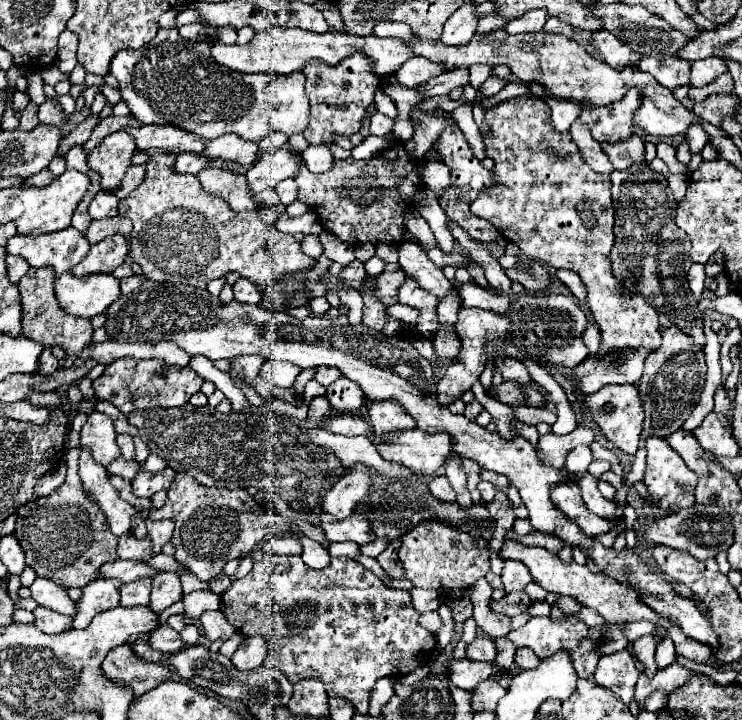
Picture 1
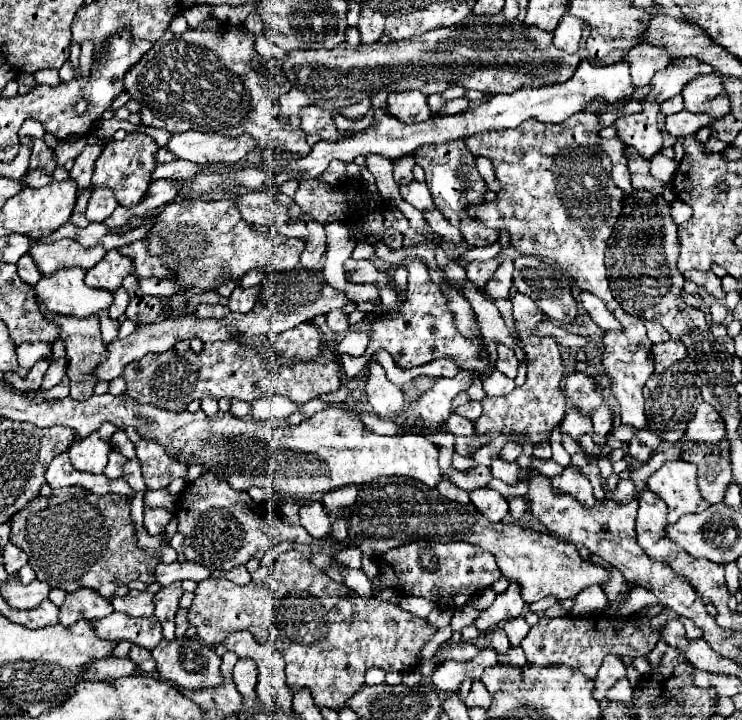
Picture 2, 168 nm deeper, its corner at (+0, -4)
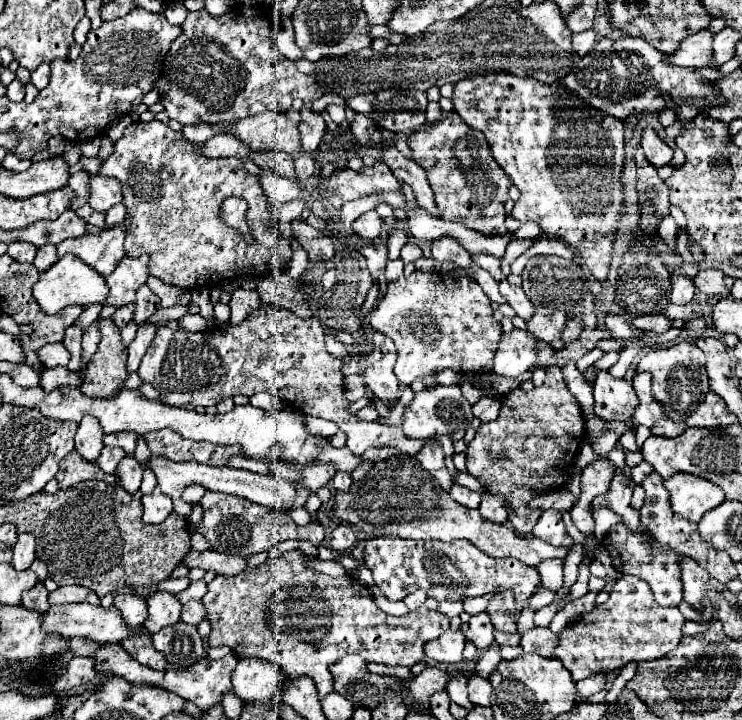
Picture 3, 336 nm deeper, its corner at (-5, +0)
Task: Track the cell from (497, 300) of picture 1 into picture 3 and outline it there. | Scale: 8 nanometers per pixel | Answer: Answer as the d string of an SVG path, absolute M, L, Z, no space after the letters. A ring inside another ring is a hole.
M609 338L600 340L597 343L597 347L599 347L604 353L608 353L612 351L621 351L625 345L620 339Z

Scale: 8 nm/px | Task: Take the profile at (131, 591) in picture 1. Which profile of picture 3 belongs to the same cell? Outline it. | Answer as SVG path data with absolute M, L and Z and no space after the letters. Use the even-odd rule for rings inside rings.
M133 593L115 595L115 607L121 611L121 617L123 617L123 621L129 629L135 629L135 627L143 625L147 603L141 597L137 597Z

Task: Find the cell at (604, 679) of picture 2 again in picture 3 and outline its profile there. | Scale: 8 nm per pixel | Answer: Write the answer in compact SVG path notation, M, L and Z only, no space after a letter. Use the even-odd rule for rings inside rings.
M593 675L593 677L587 677L583 681L577 681L579 697L587 699L589 695L593 695L597 691L603 691L605 685L607 685L607 675Z

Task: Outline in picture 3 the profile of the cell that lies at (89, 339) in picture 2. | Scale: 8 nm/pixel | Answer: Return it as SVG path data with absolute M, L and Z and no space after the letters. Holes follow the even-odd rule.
M97 319L101 343L87 365L81 391L87 397L113 397L123 389L127 379L127 347L121 343L121 331L111 319Z

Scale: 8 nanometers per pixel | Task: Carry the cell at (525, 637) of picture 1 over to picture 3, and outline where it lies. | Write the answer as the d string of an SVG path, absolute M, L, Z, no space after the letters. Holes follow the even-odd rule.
M623 575L615 581L609 600L595 606L595 621L581 621L567 625L555 649L557 659L569 667L573 681L597 673L613 673L631 661L653 661L665 657L681 641L681 627L685 617L677 607L661 607L653 599L649 585L633 575Z

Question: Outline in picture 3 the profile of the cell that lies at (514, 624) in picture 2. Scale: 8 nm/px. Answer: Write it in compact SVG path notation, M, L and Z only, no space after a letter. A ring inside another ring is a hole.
M533 627L531 631L521 633L521 647L525 651L539 653L541 657L555 657L553 649L557 647L557 643L559 643L559 639L551 629Z

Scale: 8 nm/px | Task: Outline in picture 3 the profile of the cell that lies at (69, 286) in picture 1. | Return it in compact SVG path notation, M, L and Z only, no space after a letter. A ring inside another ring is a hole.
M63 255L53 267L43 271L33 285L33 297L41 305L45 313L57 313L67 305L91 305L91 303L105 303L107 297L107 287L105 279L97 275L89 265L85 265L79 257L75 255Z

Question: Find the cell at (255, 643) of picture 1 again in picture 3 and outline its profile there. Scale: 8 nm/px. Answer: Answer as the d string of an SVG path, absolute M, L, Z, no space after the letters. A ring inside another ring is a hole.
M239 659L231 683L241 701L271 703L279 695L279 683L283 675L277 665L265 659Z

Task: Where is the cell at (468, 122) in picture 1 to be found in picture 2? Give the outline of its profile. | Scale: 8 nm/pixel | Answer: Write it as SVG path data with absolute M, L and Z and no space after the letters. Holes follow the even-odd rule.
M477 156L476 168L478 172L481 174L481 176L483 177L483 179L485 180L485 182L487 183L487 187L490 190L498 193L501 187L495 178L491 161L486 157Z

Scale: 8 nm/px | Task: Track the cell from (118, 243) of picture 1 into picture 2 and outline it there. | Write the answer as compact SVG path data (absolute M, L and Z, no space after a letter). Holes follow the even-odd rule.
M112 249L104 255L100 263L96 263L92 269L86 271L84 283L88 287L108 289L114 293L122 285L122 279L130 275L130 271L132 271L132 259L122 255L118 249Z

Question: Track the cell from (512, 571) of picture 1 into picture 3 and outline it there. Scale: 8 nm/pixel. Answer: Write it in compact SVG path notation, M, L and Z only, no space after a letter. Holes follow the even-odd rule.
M479 613L469 619L469 631L465 633L465 639L471 641L477 649L487 649L493 645L493 627L491 619L485 613Z

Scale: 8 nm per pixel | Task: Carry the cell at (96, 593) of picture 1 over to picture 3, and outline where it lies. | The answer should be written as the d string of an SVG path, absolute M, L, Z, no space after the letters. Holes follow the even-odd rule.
M67 585L67 587L59 587L57 591L49 593L49 603L81 603L87 601L91 605L99 605L99 597L93 595L93 591L79 587L79 585Z

